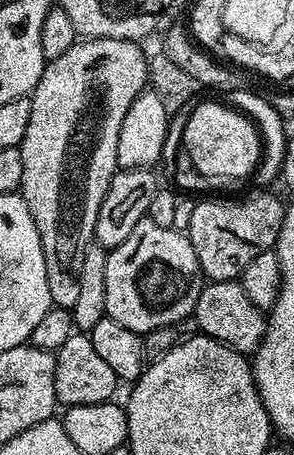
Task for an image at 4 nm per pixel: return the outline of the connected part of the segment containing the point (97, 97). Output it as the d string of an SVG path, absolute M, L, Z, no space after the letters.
M114 38L78 40L71 48L67 48L67 52L63 52L63 56L52 59L46 65L39 84L29 98L31 120L27 123L27 136L23 136L19 147L24 166L19 193L27 204L41 237L47 264L47 288L51 292L53 306L67 311L72 311L75 300L79 297L79 270L83 264L83 256L94 241L99 208L119 169L119 128L123 128L123 118L149 81L147 54L137 46L140 45L136 41Z

